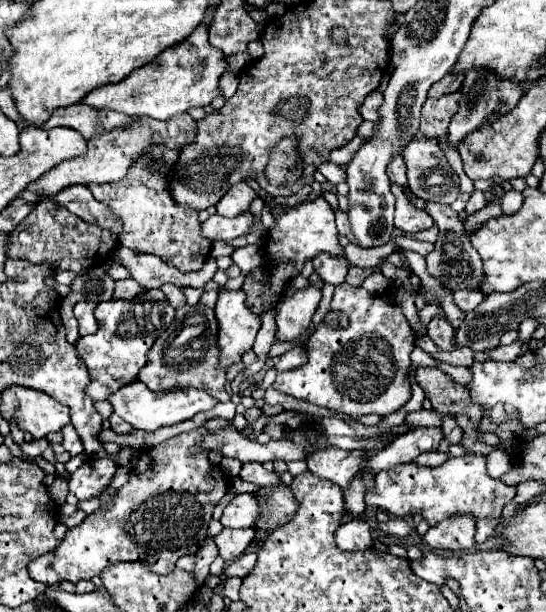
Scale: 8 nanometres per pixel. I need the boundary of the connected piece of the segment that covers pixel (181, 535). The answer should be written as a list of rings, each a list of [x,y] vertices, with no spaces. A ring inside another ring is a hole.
[[[197,428],[165,440],[155,448],[143,450],[131,472],[129,482],[119,490],[113,508],[107,512],[97,510],[89,514],[83,524],[71,528],[53,552],[39,556],[27,566],[29,576],[45,586],[57,586],[63,580],[77,584],[79,580],[91,580],[93,576],[99,576],[107,566],[117,562],[143,562],[149,564],[155,574],[167,574],[175,568],[175,562],[181,556],[195,554],[199,544],[203,544],[203,540],[207,538],[207,526],[211,522],[213,508],[229,488],[229,478],[219,468],[209,464],[207,452],[195,448],[203,434],[207,432],[201,432],[201,428]],[[191,452],[195,452],[193,458],[189,458]]]

